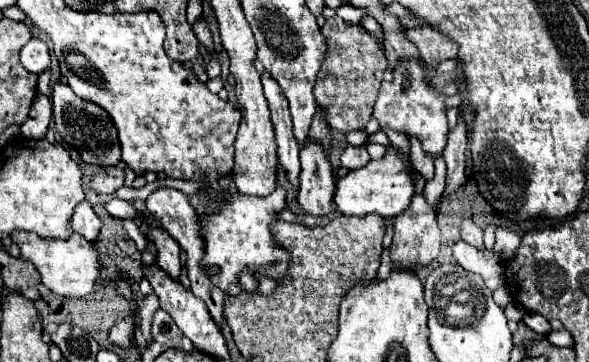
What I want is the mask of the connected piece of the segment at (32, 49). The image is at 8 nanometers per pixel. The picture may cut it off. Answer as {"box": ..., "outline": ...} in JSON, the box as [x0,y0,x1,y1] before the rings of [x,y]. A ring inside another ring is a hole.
{"box":[20,38,50,74],"outline":[[[32,38],[22,50],[20,50],[20,60],[24,64],[24,68],[28,68],[30,72],[40,74],[44,68],[50,66],[50,50],[48,44],[40,38]]]}

